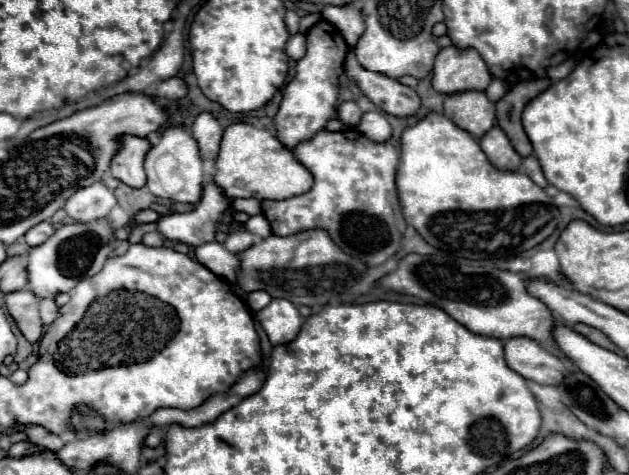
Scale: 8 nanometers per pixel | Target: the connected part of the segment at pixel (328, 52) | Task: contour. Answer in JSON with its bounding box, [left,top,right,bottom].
[274,20,348,150]

